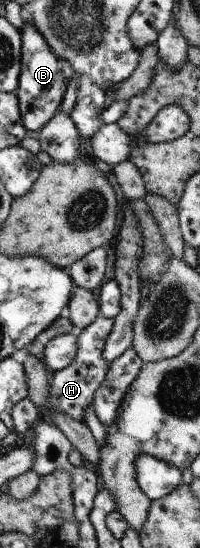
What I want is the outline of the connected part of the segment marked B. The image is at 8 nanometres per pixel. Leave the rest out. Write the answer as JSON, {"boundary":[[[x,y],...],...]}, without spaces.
{"boundary":[[[28,17],[23,18],[22,30],[22,74],[16,94],[21,104],[23,123],[31,135],[38,131],[60,111],[61,101],[67,90],[71,77],[74,76],[73,66],[59,58],[51,46],[45,42],[41,32],[33,26]]]}

